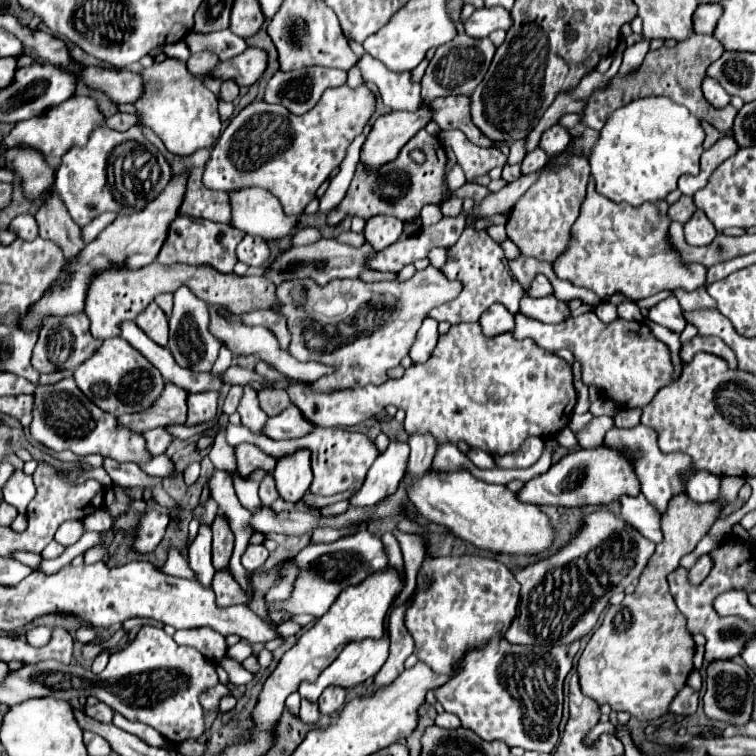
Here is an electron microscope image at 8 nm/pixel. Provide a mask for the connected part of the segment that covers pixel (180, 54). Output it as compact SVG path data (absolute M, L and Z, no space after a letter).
M179 40L179 42L173 42L173 44L167 44L167 46L163 48L163 52L167 54L167 57L179 58L179 60L183 60L183 62L191 56L189 46L187 46L185 40Z

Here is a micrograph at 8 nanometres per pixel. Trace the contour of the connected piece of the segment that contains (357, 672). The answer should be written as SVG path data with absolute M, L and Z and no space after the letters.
M383 632L381 638L365 638L361 642L351 642L343 648L343 652L337 656L337 660L319 674L319 678L315 682L301 682L299 694L303 698L317 700L329 684L339 684L339 686L345 686L345 688L353 688L353 686L361 684L363 680L367 680L367 678L371 678L379 672L379 668L387 660L387 652L389 652L389 632Z

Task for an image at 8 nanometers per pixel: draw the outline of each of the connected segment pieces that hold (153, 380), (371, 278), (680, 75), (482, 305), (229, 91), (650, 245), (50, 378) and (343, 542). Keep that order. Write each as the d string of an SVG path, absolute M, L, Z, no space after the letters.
M121 336L105 340L95 356L75 368L75 382L89 400L93 400L103 412L109 412L113 416L143 412L151 408L151 404L155 404L165 388L161 372Z
M368 269L359 278L364 282L392 281L397 278L397 275L397 273L384 273Z
M693 34L691 38L679 42L675 48L663 46L655 52L651 50L645 56L643 66L639 68L639 72L635 76L631 76L627 80L623 80L621 76L615 76L603 92L595 92L595 96L591 96L587 108L583 110L583 124L601 130L603 124L607 122L607 118L623 104L629 104L631 100L637 100L643 96L667 96L667 98L687 106L691 112L695 112L695 116L699 120L705 118L707 122L711 122L719 132L729 132L733 126L733 120L737 116L737 110L730 104L721 110L711 108L711 104L707 104L703 100L701 88L699 88L701 80L705 78L707 64L717 60L721 54L723 54L723 44L719 44L719 40L715 36L701 36L701 34Z
M467 226L463 230L461 238L455 242L455 246L451 246L449 260L443 266L443 272L447 272L447 276L463 280L463 292L453 302L433 308L433 312L429 312L427 316L435 318L437 322L447 320L449 324L477 322L479 316L495 302L505 304L511 312L519 312L519 300L523 298L525 292L523 292L523 288L519 288L517 280L511 276L511 272L507 270L503 260L505 260L503 248L497 242L493 242L485 230L477 232L473 226Z
M235 80L223 82L223 86L221 86L221 96L223 96L223 100L233 102L233 100L239 96L239 86L237 86L237 82L235 82Z
M589 180L587 186L587 198L581 206L581 214L573 226L573 240L571 248L555 260L553 270L559 278L571 280L577 286L587 286L599 294L599 298L609 296L613 292L623 292L631 300L641 300L647 296L653 296L661 290L697 290L707 286L707 268L703 264L683 264L679 262L679 256L673 252L673 248L667 244L667 228L671 220L667 216L657 214L655 204L643 204L643 206L629 206L629 204L615 204L607 200L605 196L597 194L595 180Z
M59 370L59 372L53 372L53 374L41 374L39 384L41 384L41 386L55 384L55 382L59 382L59 380L63 380L63 378L69 378L71 374L73 374L71 370Z
M365 530L365 536L339 538L337 542L331 542L331 544L309 544L299 554L295 554L291 560L281 560L271 570L253 572L251 574L253 588L265 596L273 586L279 584L279 580L283 580L281 570L285 568L285 564L293 564L299 570L299 574L293 582L291 596L287 600L269 604L269 608L275 610L275 612L311 614L311 616L319 618L331 608L331 604L337 600L337 596L341 594L343 588L363 582L375 570L387 568L387 556L385 556L385 548L383 548L381 538L377 538L377 536L373 536L371 532Z

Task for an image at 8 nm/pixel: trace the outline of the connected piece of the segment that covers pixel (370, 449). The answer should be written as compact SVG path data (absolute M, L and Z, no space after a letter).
M227 426L227 442L229 446L237 446L241 442L251 442L257 444L263 452L275 456L275 459L281 456L287 456L295 452L295 448L309 448L311 450L311 464L313 464L313 482L311 482L311 492L317 496L331 496L343 490L359 490L363 486L365 474L371 468L371 464L375 462L375 458L379 456L379 450L375 446L375 442L361 434L361 432L349 432L343 428L315 428L311 434L297 438L297 440L271 440L263 434L253 434L249 430L245 430L243 426Z

